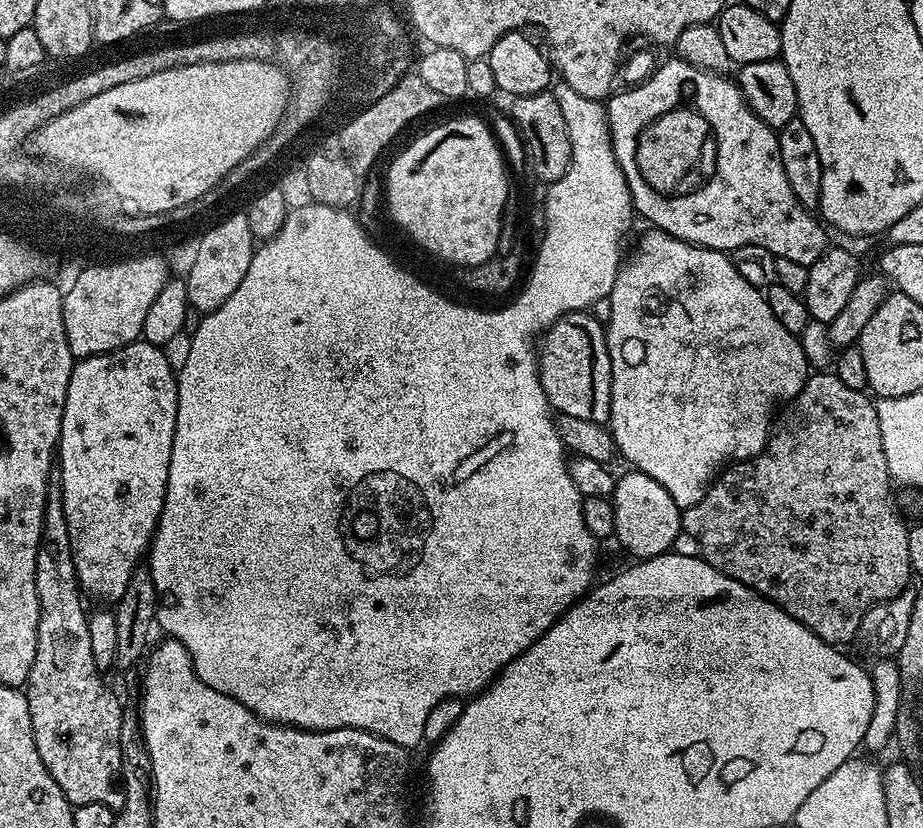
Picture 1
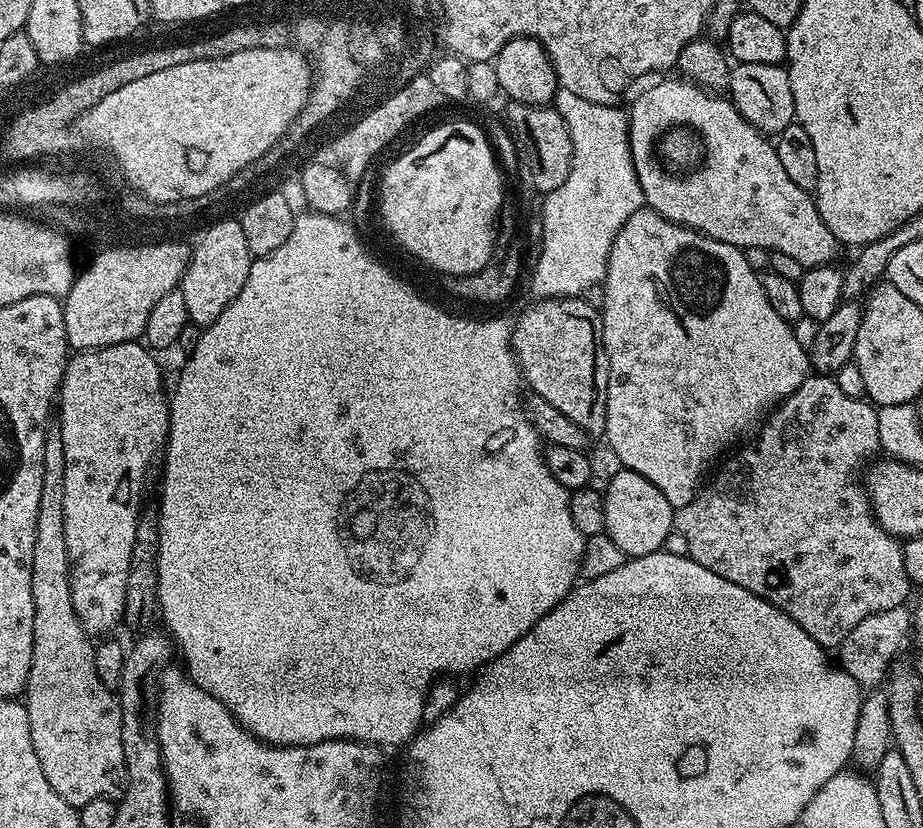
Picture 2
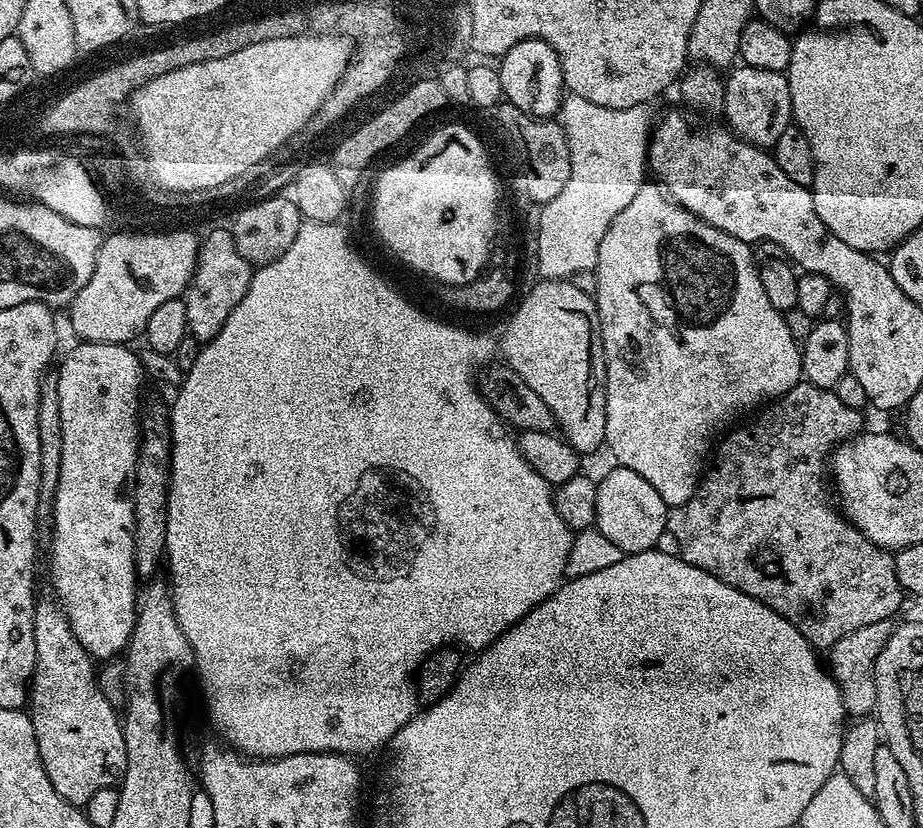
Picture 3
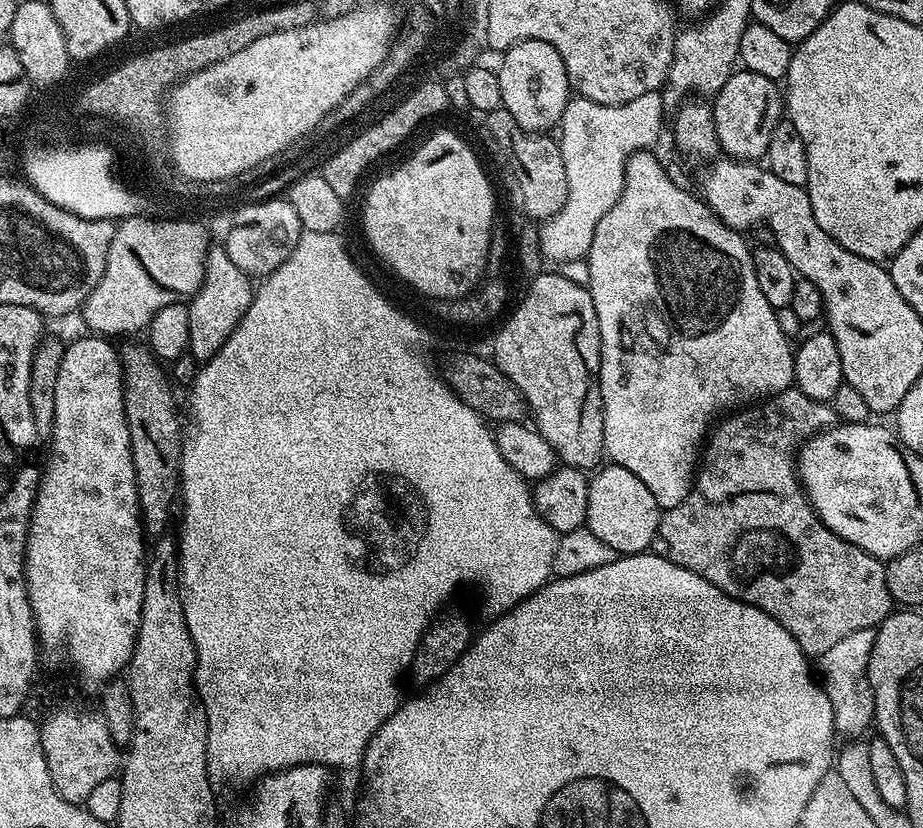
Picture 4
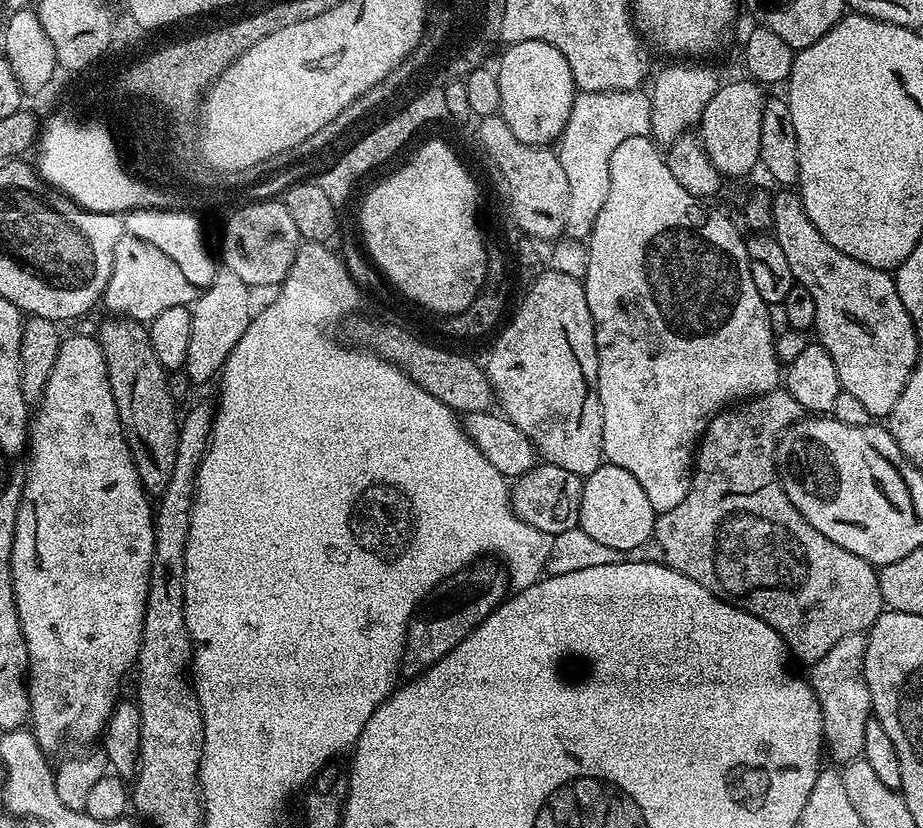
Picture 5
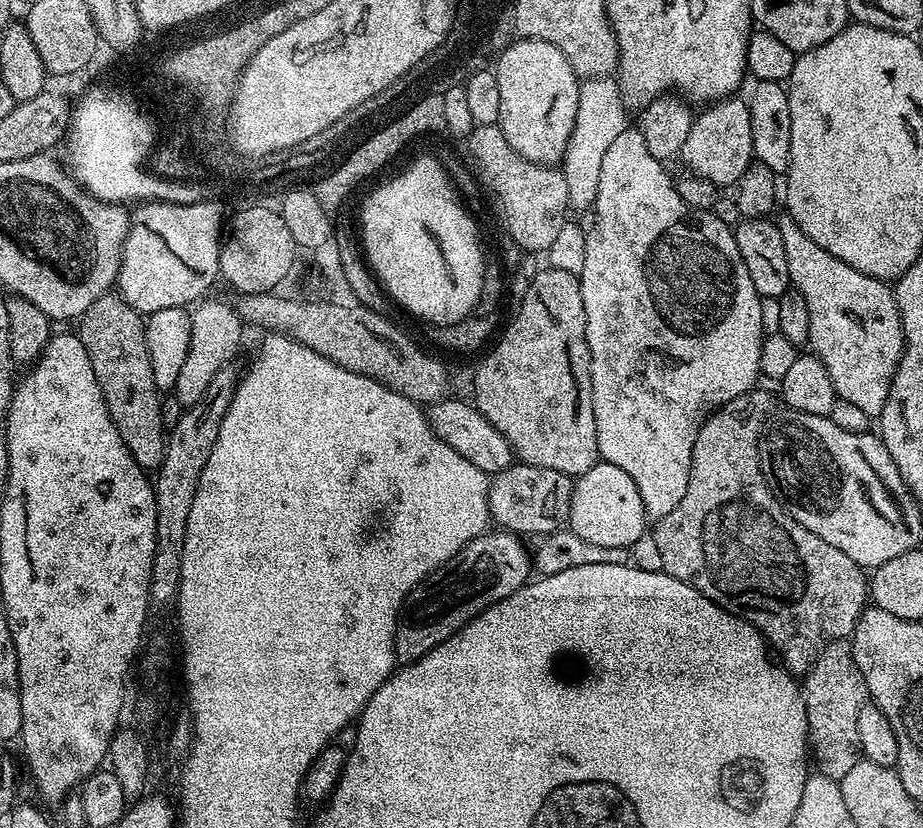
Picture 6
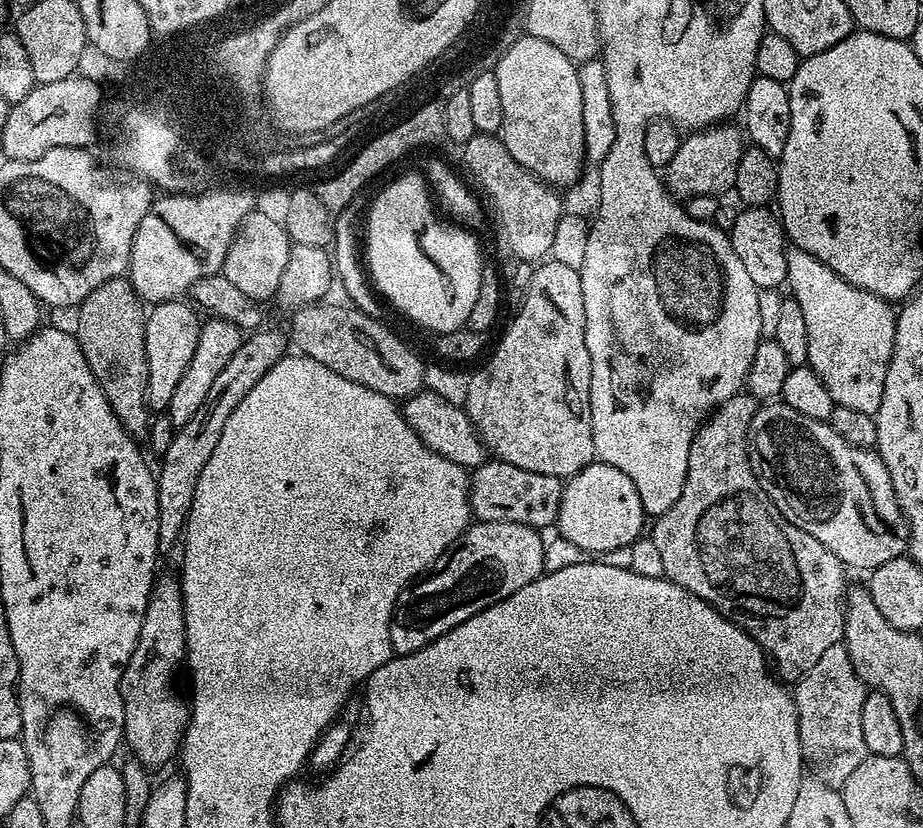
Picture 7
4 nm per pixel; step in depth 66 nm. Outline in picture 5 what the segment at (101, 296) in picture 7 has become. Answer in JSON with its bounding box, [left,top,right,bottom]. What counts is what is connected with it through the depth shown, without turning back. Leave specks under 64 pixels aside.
[98,319,180,498]

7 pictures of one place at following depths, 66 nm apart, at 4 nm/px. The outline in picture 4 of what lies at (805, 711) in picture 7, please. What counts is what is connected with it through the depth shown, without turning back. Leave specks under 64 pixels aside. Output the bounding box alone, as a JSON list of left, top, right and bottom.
[818,628,876,738]

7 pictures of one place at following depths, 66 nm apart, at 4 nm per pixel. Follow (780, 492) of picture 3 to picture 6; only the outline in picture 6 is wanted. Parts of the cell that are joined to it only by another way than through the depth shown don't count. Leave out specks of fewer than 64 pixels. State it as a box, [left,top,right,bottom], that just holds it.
[652,386,870,674]

